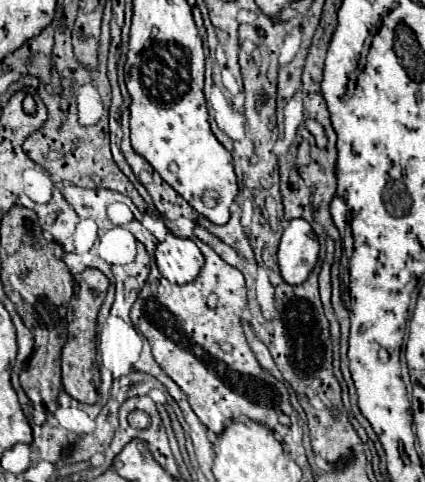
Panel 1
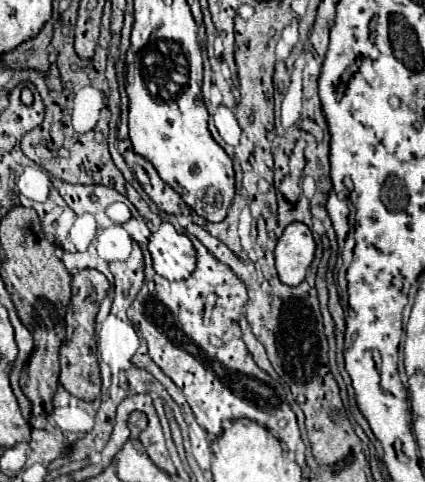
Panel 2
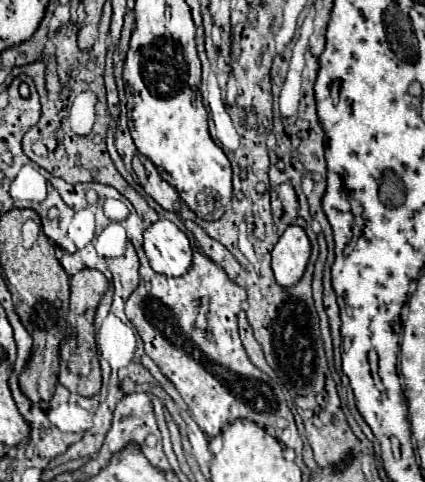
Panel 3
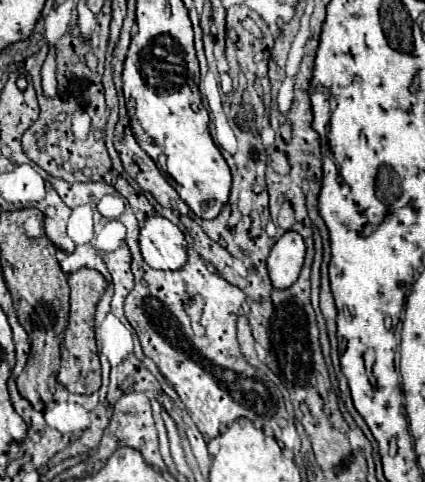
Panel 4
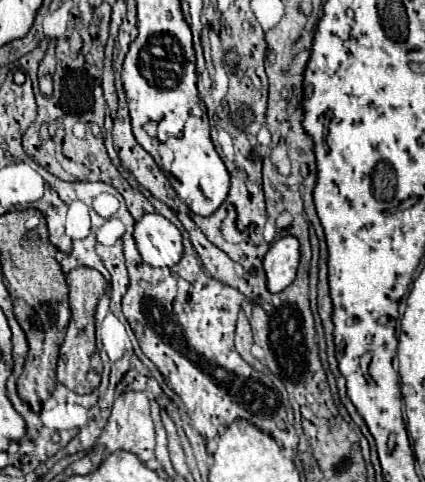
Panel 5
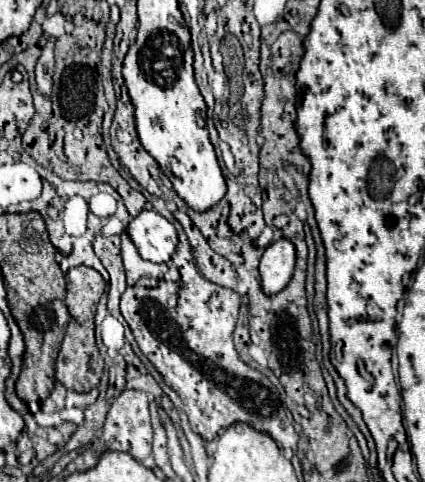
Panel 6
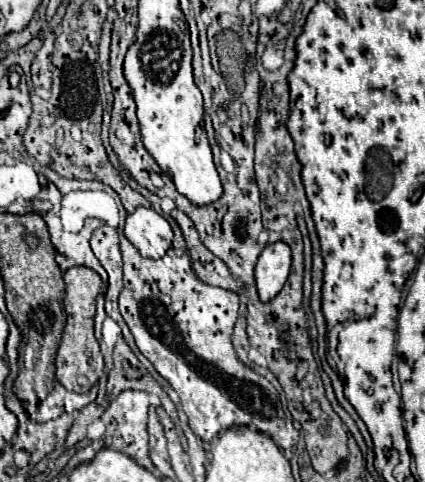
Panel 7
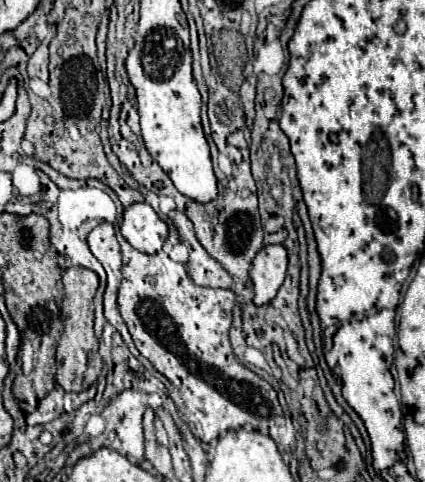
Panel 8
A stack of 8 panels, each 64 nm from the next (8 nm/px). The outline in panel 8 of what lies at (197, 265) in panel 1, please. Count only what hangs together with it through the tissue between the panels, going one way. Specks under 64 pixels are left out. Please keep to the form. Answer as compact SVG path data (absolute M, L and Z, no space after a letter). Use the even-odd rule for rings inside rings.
M148 202L132 204L124 210L120 232L136 250L144 254L156 254L162 250L168 238L168 226L152 210Z

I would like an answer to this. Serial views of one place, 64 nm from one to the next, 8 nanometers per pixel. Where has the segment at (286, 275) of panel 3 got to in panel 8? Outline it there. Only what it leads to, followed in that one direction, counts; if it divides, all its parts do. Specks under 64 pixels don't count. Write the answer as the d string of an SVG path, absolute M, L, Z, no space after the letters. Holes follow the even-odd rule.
M282 244L264 246L256 254L250 270L250 276L254 282L256 306L264 306L276 296L278 288L286 278L286 268L288 268L288 252Z

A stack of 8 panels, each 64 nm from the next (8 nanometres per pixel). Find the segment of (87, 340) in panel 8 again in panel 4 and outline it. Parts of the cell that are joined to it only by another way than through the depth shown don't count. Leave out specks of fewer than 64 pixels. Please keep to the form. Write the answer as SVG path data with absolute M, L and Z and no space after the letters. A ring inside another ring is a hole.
M80 268L78 272L68 276L68 284L70 284L70 320L62 344L62 364L58 372L58 382L74 394L94 394L100 388L100 360L94 340L94 310L108 282L98 270Z

